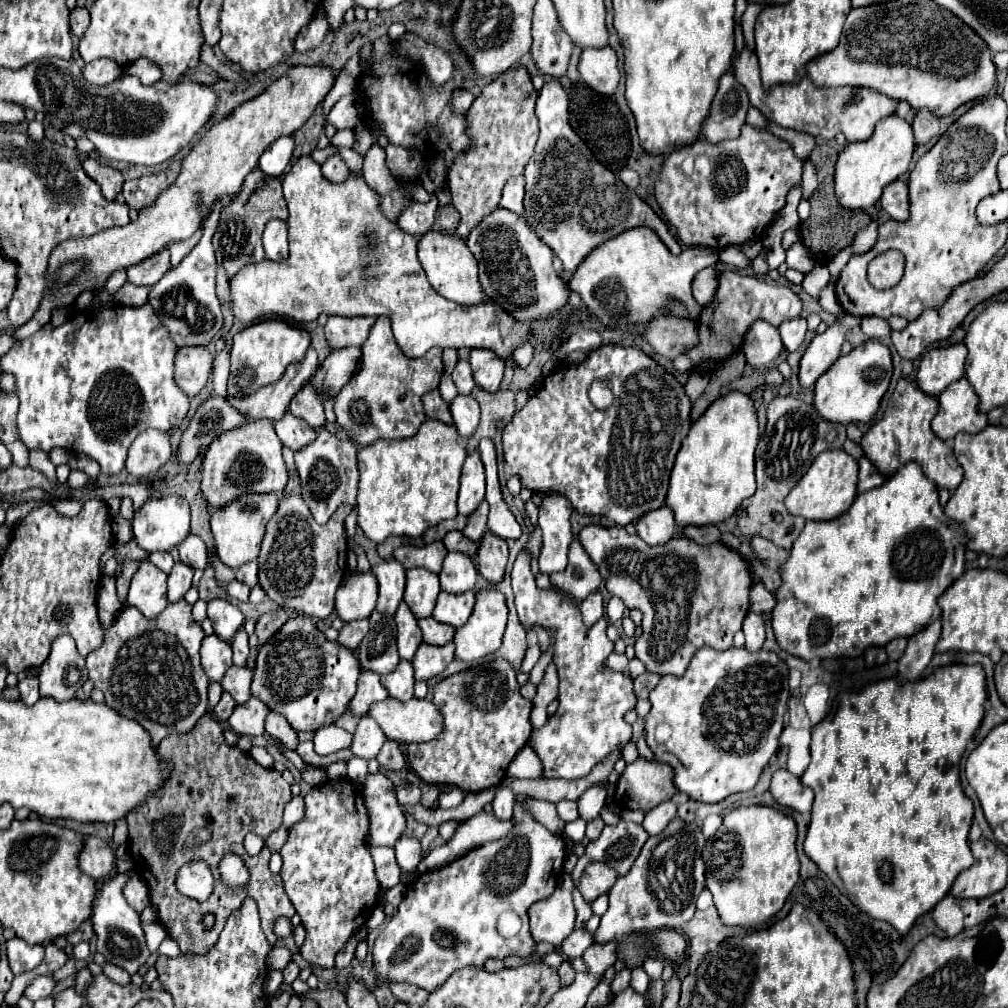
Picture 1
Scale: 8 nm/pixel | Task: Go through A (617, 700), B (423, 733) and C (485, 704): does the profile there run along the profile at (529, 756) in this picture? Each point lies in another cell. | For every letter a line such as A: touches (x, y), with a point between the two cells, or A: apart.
A: touches (538, 758)
B: apart
C: touches (512, 760)

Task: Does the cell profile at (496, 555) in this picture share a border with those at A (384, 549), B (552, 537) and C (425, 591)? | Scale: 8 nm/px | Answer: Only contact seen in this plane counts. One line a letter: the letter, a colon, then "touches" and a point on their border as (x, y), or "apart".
A: apart
B: apart
C: apart

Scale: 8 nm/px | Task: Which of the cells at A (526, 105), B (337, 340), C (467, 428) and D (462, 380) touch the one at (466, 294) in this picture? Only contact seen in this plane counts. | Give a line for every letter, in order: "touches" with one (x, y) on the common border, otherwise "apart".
A: touches (459, 236)
B: apart
C: apart
D: apart

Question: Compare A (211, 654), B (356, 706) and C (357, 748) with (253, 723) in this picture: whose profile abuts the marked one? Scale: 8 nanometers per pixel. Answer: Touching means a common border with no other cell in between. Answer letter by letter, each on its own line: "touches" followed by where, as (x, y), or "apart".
A: apart
B: apart
C: apart

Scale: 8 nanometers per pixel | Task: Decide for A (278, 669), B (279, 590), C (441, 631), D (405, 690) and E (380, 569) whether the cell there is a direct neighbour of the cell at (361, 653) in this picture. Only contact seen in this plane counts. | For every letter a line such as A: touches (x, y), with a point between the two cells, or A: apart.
A: touches (357, 660)
B: apart
C: apart
D: touches (392, 669)
E: touches (384, 613)

